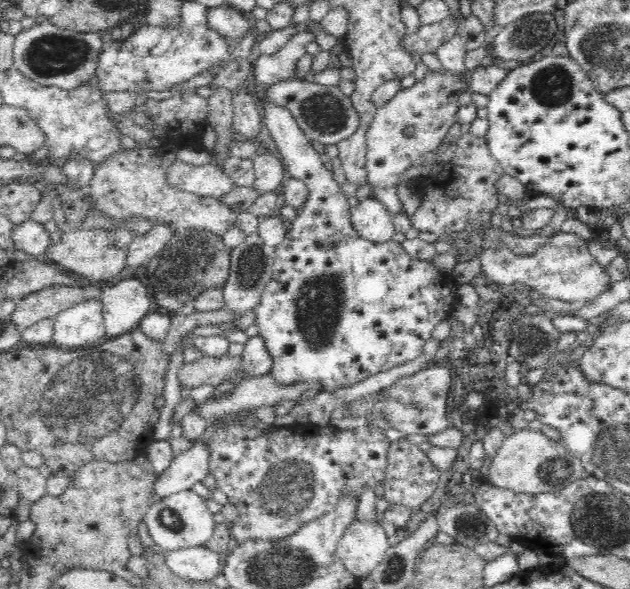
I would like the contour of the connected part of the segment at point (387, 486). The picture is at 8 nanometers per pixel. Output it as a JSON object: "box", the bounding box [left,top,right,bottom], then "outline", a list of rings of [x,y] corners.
{"box":[384,440,440,511],"outline":[[[398,440],[390,442],[388,462],[384,480],[384,497],[391,504],[405,506],[412,511],[419,511],[423,504],[432,498],[440,481],[440,471],[418,446]]]}

